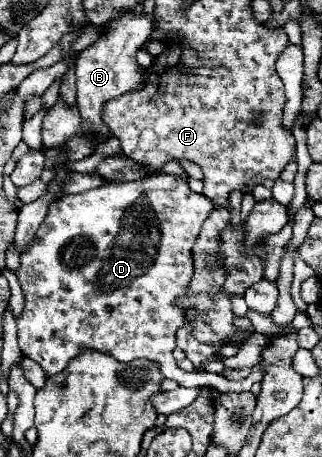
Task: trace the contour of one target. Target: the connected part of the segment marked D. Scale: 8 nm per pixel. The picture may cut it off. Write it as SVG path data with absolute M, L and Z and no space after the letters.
M164 172L146 176L136 182L104 184L100 188L66 194L58 198L44 222L40 224L26 250L20 254L20 268L16 276L24 292L24 310L18 318L18 342L26 358L36 360L46 376L54 376L64 370L70 358L82 348L96 348L116 356L120 362L136 358L148 358L160 364L166 378L176 380L180 386L216 386L220 392L250 390L254 382L260 382L260 366L252 368L252 374L242 382L228 382L220 374L184 372L176 366L172 350L176 348L176 330L184 322L184 312L178 310L176 298L186 290L192 278L192 246L200 234L202 222L216 210L216 204L192 192L178 176Z

